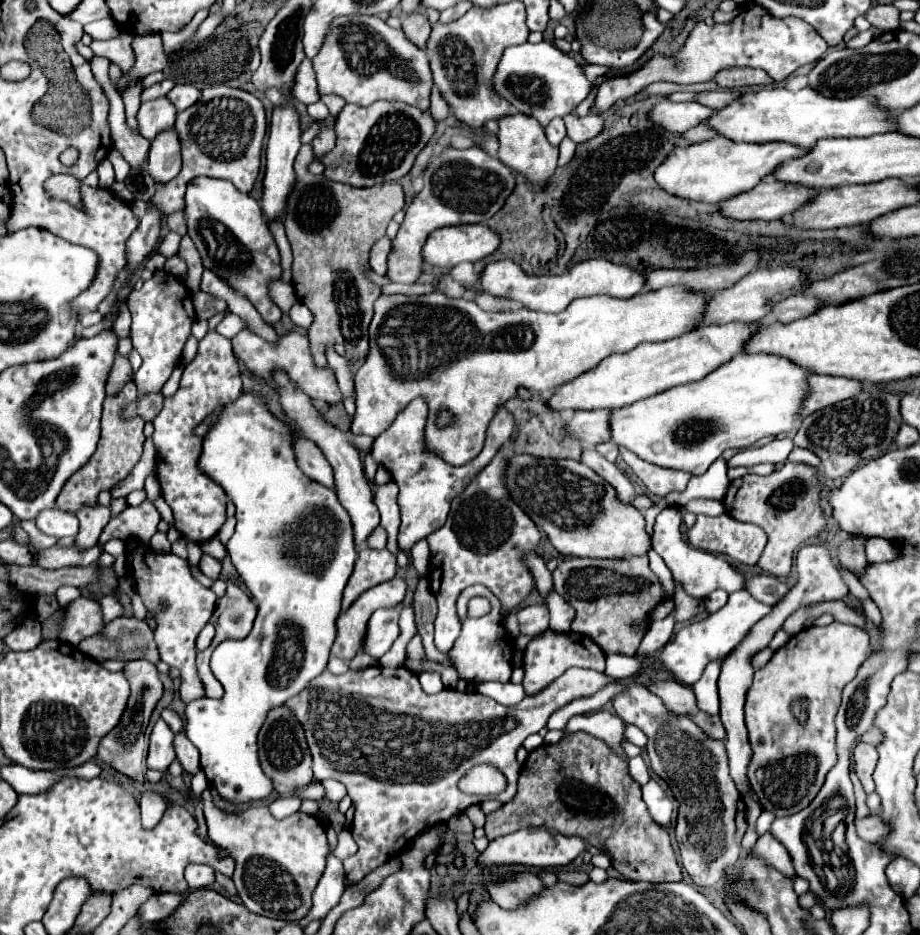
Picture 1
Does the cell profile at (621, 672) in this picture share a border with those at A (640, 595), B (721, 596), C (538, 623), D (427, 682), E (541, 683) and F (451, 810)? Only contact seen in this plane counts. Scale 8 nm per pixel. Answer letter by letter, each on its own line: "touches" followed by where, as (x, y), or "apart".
A: touches (620, 653)
B: apart
C: apart
D: apart
E: touches (605, 662)
F: touches (611, 675)

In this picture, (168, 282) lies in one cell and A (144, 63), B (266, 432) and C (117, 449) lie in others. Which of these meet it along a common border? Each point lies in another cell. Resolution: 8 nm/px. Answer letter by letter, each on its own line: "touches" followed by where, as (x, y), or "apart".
A: apart
B: apart
C: touches (135, 386)

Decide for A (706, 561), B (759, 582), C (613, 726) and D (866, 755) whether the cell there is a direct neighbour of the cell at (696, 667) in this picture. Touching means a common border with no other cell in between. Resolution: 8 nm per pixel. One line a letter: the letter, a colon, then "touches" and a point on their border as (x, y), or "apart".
A: touches (736, 590)
B: touches (756, 598)
C: apart
D: apart

